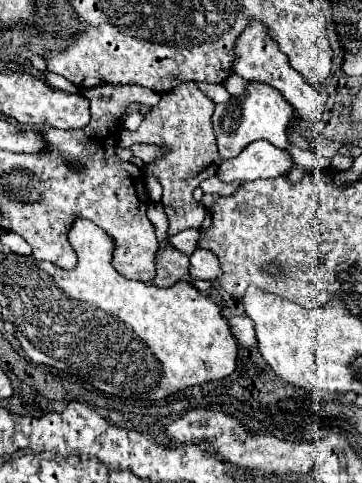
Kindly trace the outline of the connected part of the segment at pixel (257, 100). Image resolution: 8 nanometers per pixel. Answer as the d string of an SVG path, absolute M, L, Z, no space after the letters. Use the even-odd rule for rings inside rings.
M246 82L246 92L240 96L230 96L230 100L222 106L216 104L212 122L216 132L216 142L222 158L234 158L238 156L250 142L254 140L268 140L278 148L290 152L294 162L308 171L322 171L330 167L330 159L316 155L308 150L302 150L288 144L286 140L286 126L294 118L292 104L270 84L262 82Z

